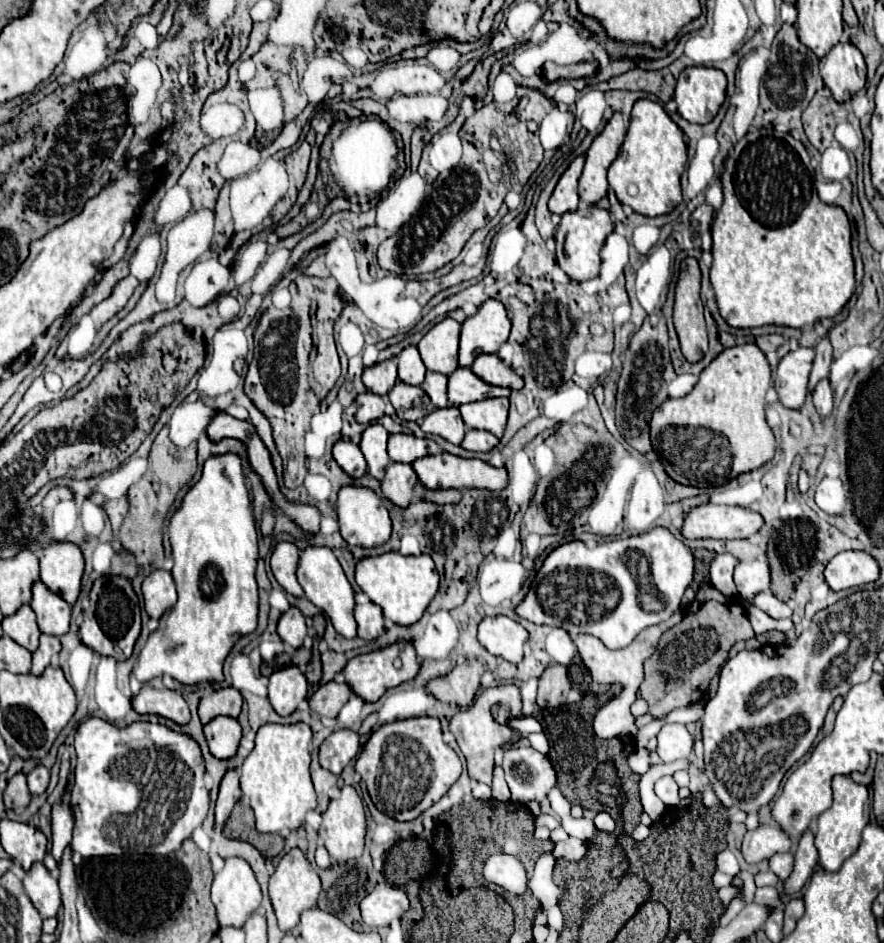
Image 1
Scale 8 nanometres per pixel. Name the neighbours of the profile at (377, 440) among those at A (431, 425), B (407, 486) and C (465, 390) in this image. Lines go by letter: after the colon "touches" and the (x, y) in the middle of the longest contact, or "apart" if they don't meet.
A: apart
B: touches (385, 471)
C: apart

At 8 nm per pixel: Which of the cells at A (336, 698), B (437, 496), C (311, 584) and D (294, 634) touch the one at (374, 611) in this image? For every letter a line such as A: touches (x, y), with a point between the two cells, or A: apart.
A: apart
B: apart
C: touches (356, 620)
D: apart

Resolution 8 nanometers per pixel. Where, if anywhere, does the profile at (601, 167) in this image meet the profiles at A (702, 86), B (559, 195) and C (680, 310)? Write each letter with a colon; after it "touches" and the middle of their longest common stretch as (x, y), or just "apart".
A: apart
B: touches (579, 178)
C: apart

